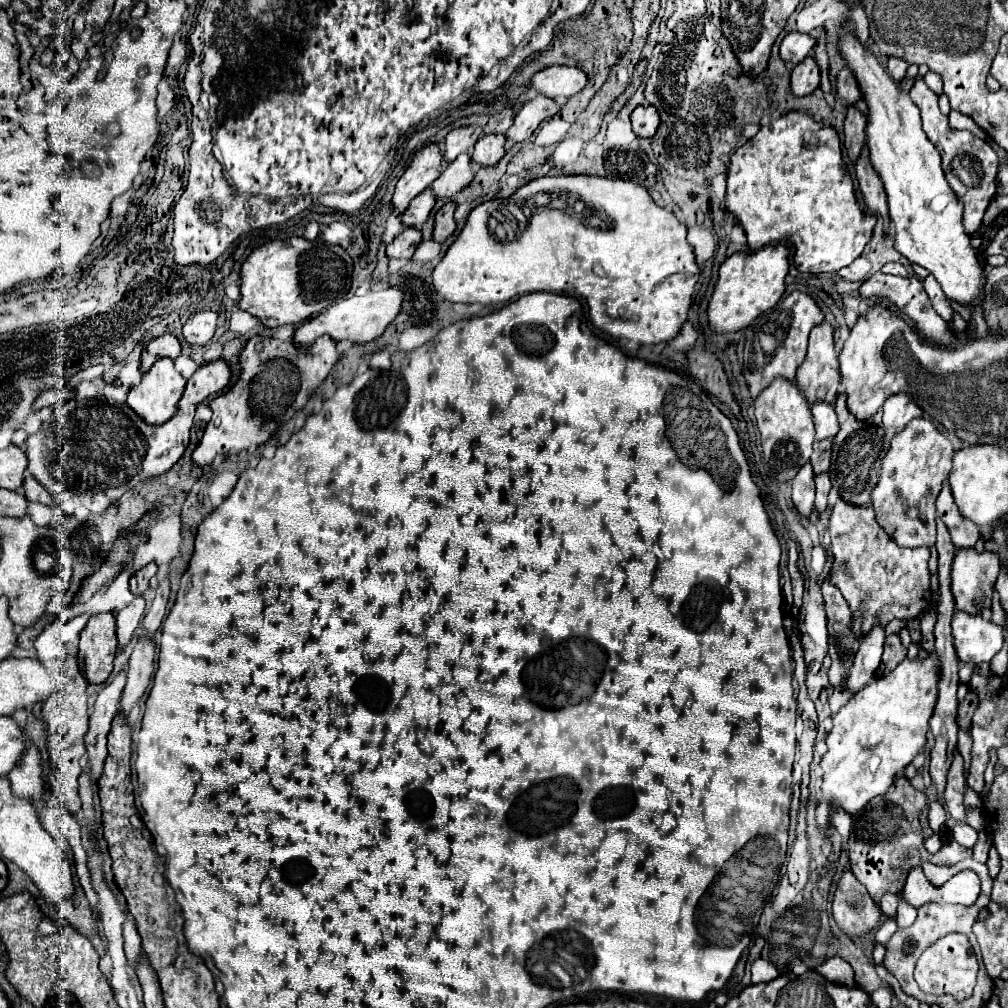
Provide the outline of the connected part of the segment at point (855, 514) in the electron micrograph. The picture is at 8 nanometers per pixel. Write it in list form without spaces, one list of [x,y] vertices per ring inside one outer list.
[[[838,502],[830,514],[828,520],[828,532],[830,532],[830,556],[834,558],[830,566],[830,582],[840,588],[844,600],[850,604],[850,612],[854,614],[856,610],[862,610],[862,626],[860,634],[868,632],[872,626],[872,620],[880,616],[880,624],[886,626],[890,620],[900,618],[900,620],[912,620],[920,616],[922,612],[932,606],[930,601],[930,572],[928,572],[928,558],[930,550],[928,548],[902,548],[894,542],[892,536],[888,536],[876,522],[872,508],[858,508],[846,502]]]

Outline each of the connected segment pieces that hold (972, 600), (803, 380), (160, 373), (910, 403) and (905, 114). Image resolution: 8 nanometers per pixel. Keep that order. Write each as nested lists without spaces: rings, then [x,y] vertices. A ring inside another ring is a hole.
[[[974,548],[958,550],[952,566],[952,594],[956,610],[966,614],[982,614],[992,606],[994,582],[1000,572],[996,554],[978,554]],[[990,566],[990,574],[986,574]]]
[[[820,322],[810,332],[808,354],[798,368],[796,384],[810,404],[836,402],[836,388],[840,384],[838,354],[834,350],[834,328],[830,322]]]
[[[172,360],[156,362],[142,382],[128,392],[128,406],[142,418],[146,424],[164,424],[176,414],[176,404],[184,392],[186,380],[176,372]]]
[[[898,392],[894,396],[890,396],[886,402],[884,402],[884,418],[882,418],[882,424],[884,426],[894,426],[896,432],[904,430],[908,422],[912,422],[914,418],[920,418],[922,416],[922,410],[920,406],[904,392]]]
[[[844,26],[840,36],[840,52],[848,66],[856,72],[856,80],[860,80],[864,100],[870,108],[866,140],[870,148],[870,162],[884,180],[888,194],[894,248],[910,262],[926,268],[940,282],[948,300],[976,310],[982,304],[986,276],[976,250],[970,244],[970,236],[962,228],[962,204],[944,178],[940,152],[922,130],[916,104],[908,100],[906,92],[896,92],[896,82],[890,78],[886,68],[848,26]]]

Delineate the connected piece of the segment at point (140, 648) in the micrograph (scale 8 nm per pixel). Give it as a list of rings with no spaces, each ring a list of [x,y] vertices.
[[[138,640],[132,656],[130,656],[130,666],[128,666],[128,682],[122,690],[120,698],[120,712],[128,716],[144,694],[144,690],[150,684],[152,672],[154,672],[154,654],[156,654],[156,644],[152,640]]]

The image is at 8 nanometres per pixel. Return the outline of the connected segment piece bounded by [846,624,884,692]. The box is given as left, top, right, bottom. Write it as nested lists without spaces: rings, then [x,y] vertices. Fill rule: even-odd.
[[[874,624],[872,630],[860,640],[860,650],[856,654],[854,666],[848,670],[846,692],[856,692],[862,684],[874,678],[874,672],[880,666],[882,644],[884,644],[884,628],[880,624]]]

